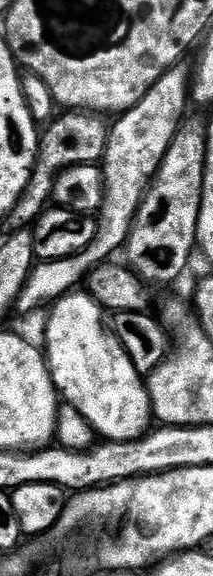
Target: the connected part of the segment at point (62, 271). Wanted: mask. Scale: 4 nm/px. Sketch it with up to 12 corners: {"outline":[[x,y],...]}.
{"outline":[[179,64],[109,127],[98,231],[37,263],[19,313],[71,293],[130,241],[178,127],[192,74]]}

